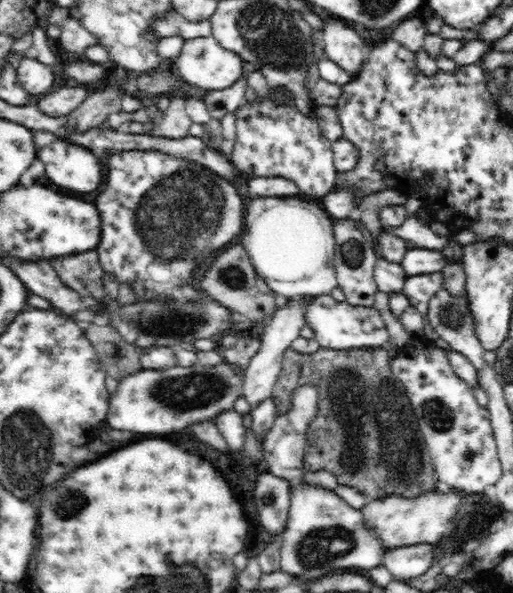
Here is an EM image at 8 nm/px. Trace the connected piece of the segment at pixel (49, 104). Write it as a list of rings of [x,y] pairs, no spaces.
[[[79,83],[79,86],[75,87],[63,86],[53,89],[49,94],[37,98],[36,106],[41,113],[59,118],[75,111],[87,97],[87,90]]]

